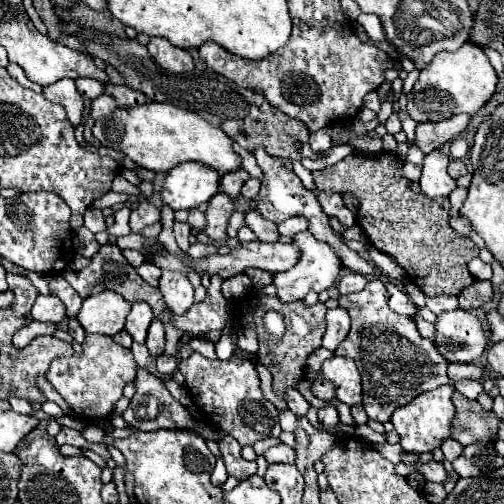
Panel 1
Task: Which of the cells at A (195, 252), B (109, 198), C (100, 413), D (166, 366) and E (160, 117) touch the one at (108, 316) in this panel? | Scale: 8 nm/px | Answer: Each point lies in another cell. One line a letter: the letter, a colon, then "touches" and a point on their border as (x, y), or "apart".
A: apart
B: apart
C: touches (99, 334)
D: apart
E: apart

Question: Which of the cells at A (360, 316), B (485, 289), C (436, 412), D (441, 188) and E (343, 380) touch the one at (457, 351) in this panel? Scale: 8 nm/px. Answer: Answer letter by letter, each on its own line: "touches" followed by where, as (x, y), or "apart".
A: touches (440, 352)
B: touches (465, 309)
C: apart
D: apart
E: apart

